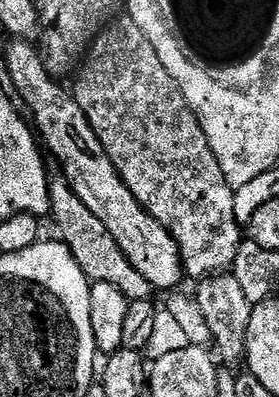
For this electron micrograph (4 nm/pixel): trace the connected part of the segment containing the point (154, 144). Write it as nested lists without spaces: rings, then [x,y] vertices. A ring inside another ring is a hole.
[[[133,18],[125,19],[107,23],[95,36],[73,77],[74,97],[80,102],[80,110],[84,110],[96,138],[100,138],[100,146],[104,146],[108,158],[112,158],[112,166],[116,166],[124,186],[128,186],[136,202],[172,234],[182,255],[185,275],[203,278],[225,273],[244,241],[243,225],[234,213],[235,189],[224,178],[216,154],[212,154],[203,121],[188,106],[172,74],[164,70],[164,59],[156,54],[137,22]]]

